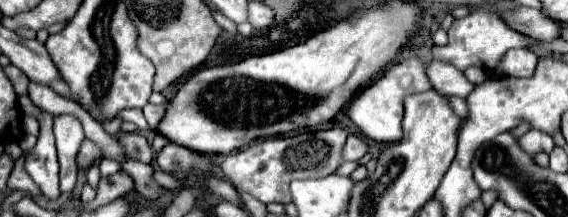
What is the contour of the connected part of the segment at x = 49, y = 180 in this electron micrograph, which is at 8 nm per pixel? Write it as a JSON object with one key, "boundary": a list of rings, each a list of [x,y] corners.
{"boundary":[[[50,113],[42,115],[38,143],[26,153],[24,167],[28,175],[34,179],[34,183],[40,187],[42,195],[50,201],[56,201],[62,195],[62,191],[58,189],[58,157],[56,157],[52,121],[54,117]]]}

